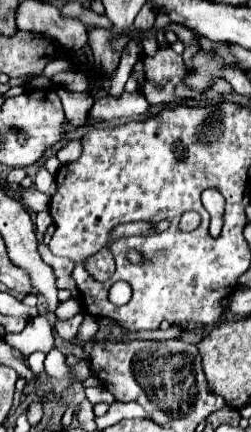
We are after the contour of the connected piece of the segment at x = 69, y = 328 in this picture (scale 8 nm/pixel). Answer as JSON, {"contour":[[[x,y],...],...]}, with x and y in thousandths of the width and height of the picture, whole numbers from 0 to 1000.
{"contour":[[[323,725],[291,729],[283,738],[227,738],[227,743],[219,743],[219,762],[227,762],[227,771],[235,771],[251,785],[283,785],[283,780],[315,766],[323,743],[331,743],[331,729],[323,729]]]}

